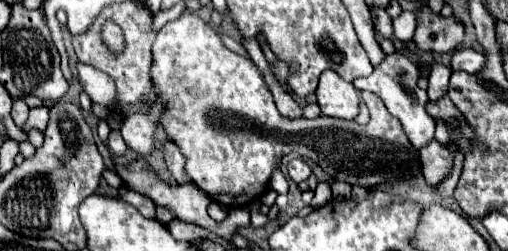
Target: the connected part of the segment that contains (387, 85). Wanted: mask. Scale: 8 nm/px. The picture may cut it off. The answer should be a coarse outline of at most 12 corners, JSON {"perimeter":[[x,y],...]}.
{"perimeter":[[386,55],[370,77],[352,83],[372,91],[404,127],[416,149],[434,139],[436,123],[418,89],[418,67]]}

